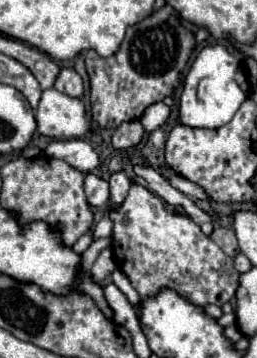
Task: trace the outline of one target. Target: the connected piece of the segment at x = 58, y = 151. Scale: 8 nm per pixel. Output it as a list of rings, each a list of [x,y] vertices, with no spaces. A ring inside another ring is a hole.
[[[71,138],[71,140],[53,140],[47,150],[51,158],[59,158],[69,162],[73,168],[89,174],[99,166],[99,158],[95,150],[81,138]]]

